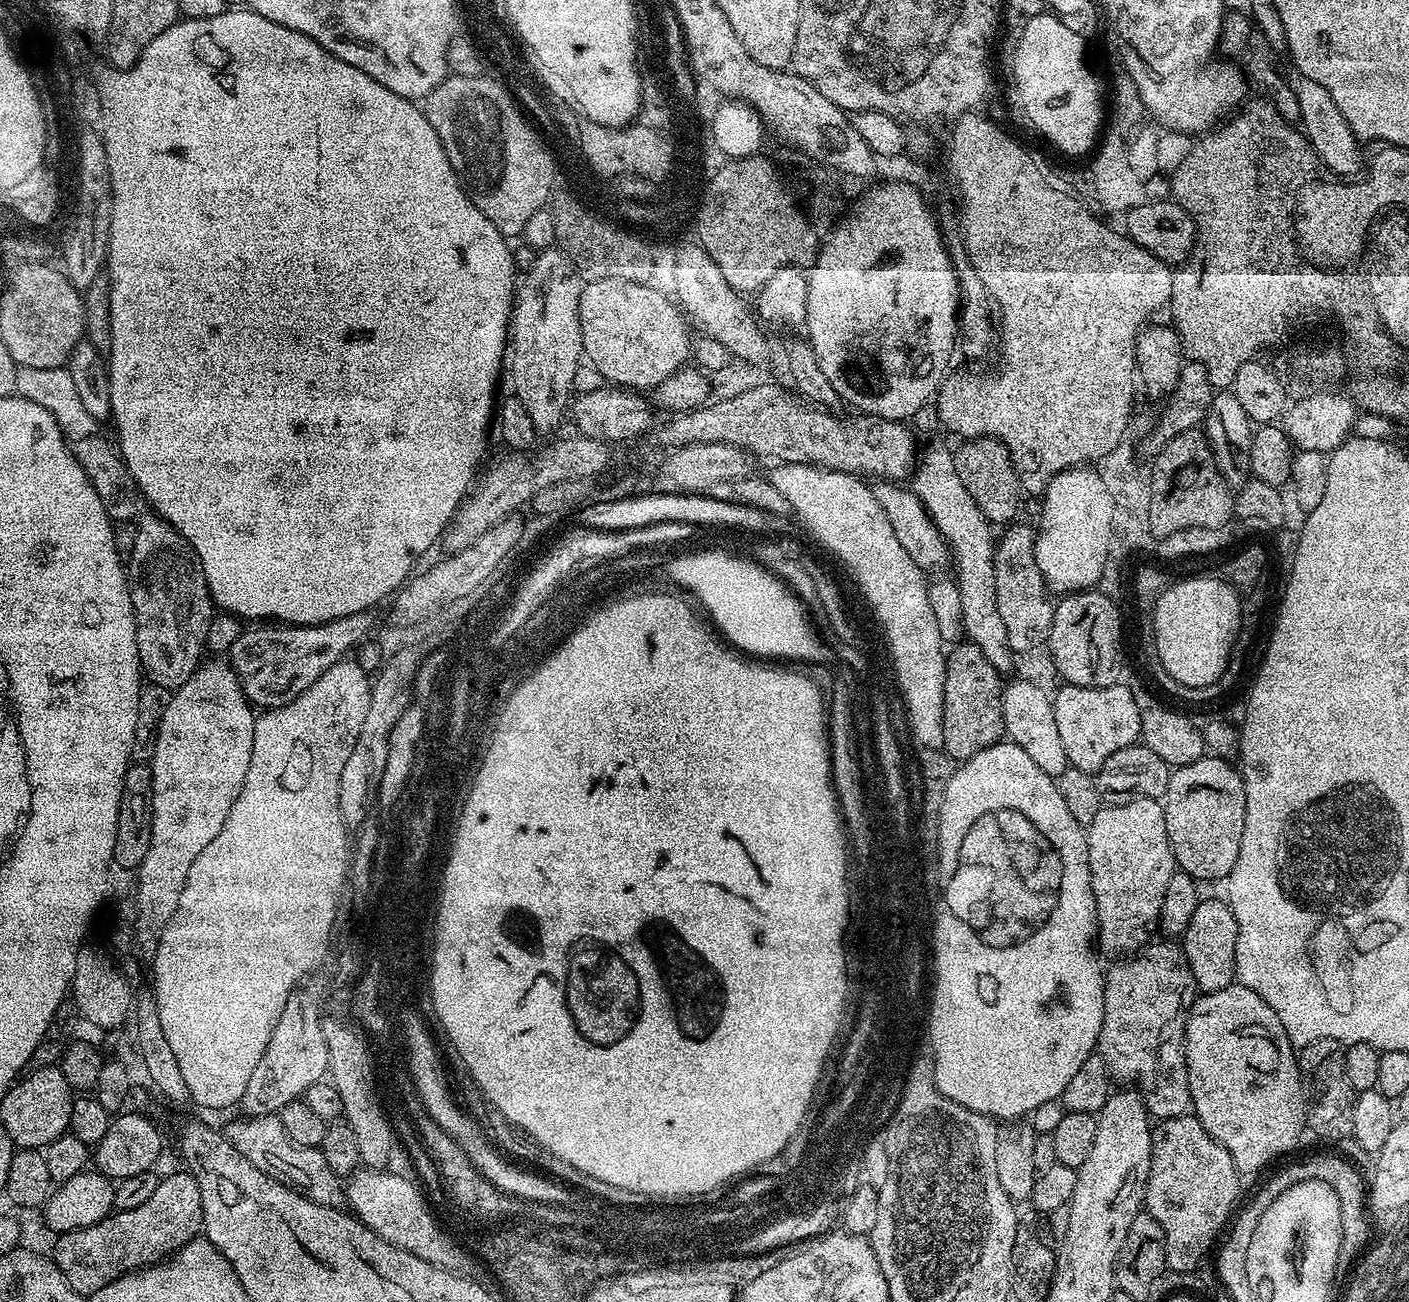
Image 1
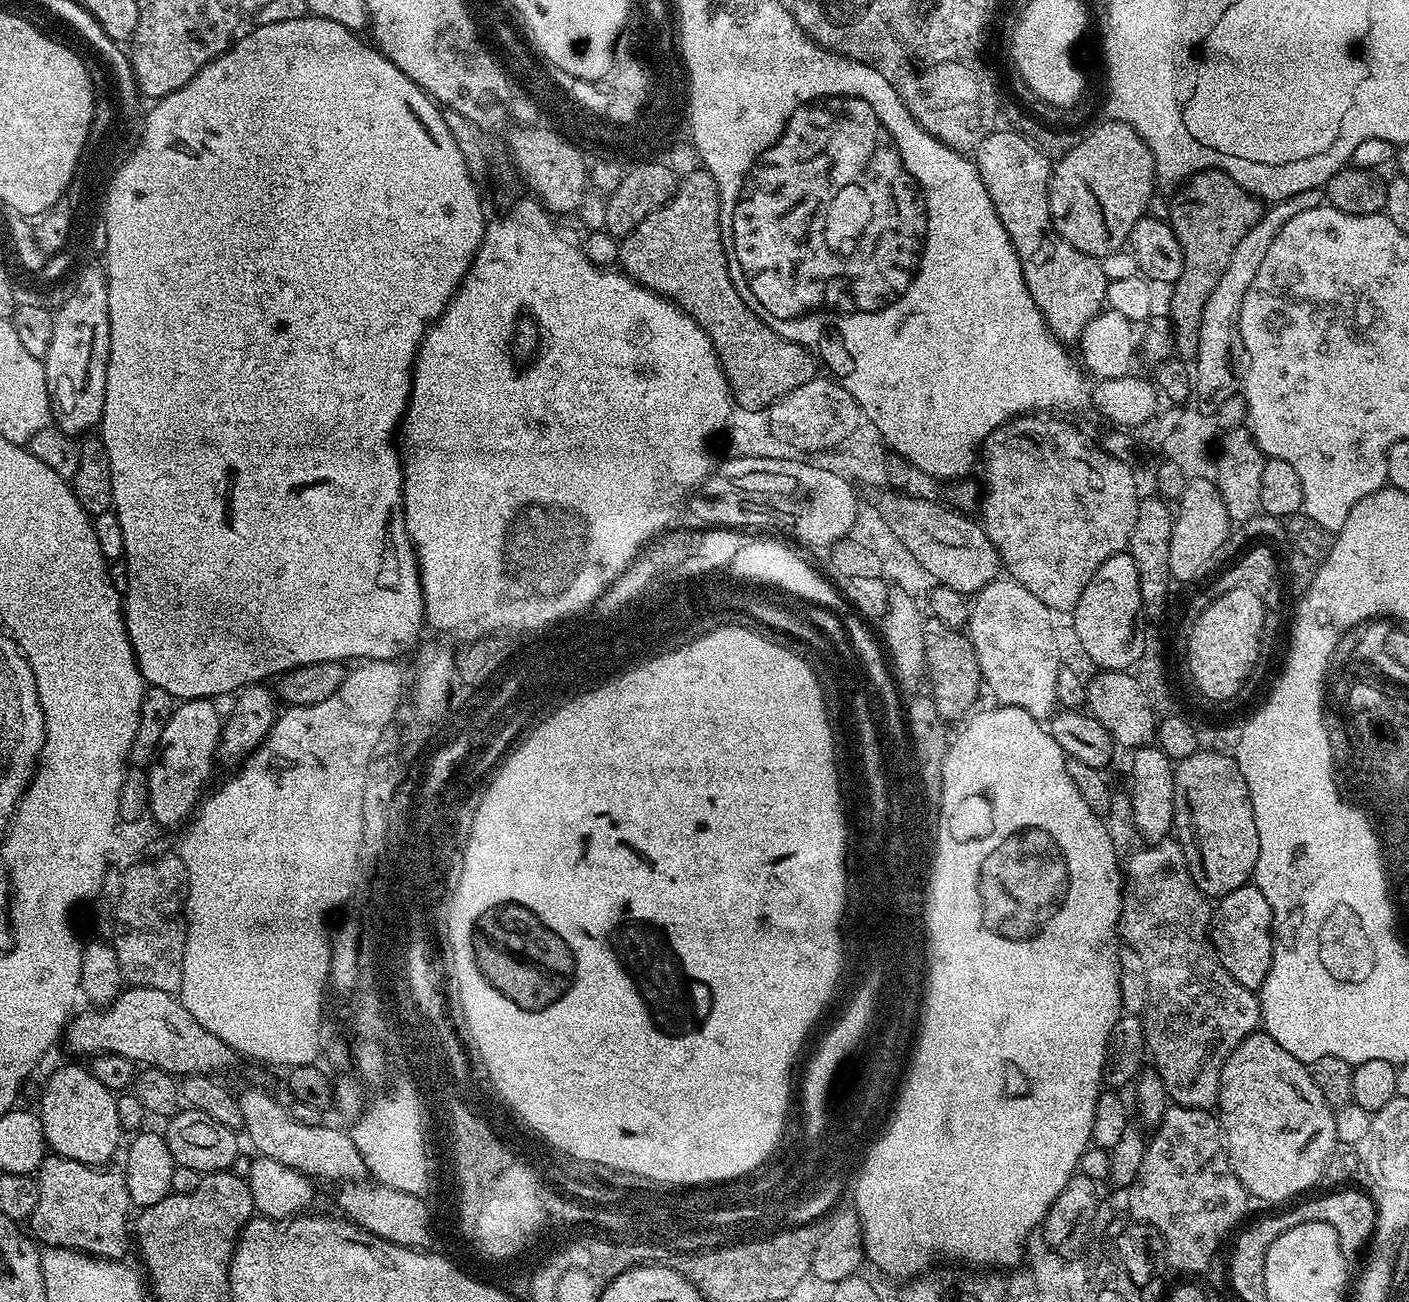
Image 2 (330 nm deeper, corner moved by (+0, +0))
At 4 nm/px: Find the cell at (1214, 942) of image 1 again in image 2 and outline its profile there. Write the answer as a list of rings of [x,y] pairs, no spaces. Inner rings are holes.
[[[1249,882],[1238,890],[1219,897],[1217,904],[1220,905],[1212,908],[1212,918],[1208,926],[1216,956],[1239,984],[1258,990],[1262,982],[1266,982],[1266,974],[1272,965],[1274,933],[1270,902],[1266,902],[1262,890],[1258,890],[1255,883]]]

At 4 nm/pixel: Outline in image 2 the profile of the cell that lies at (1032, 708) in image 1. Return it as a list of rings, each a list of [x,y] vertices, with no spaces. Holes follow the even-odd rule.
[[[1011,578],[991,580],[971,601],[969,628],[966,635],[971,640],[983,683],[997,696],[1001,705],[1026,710],[1036,720],[1047,721],[1057,711],[1056,687],[1058,670],[1062,667],[1060,652],[1056,649],[1056,636],[1052,633],[1053,613],[1026,586]]]

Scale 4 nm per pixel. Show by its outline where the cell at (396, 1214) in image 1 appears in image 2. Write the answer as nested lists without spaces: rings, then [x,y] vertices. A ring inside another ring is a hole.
[[[244,1088],[238,1092],[240,1113],[244,1119],[243,1131],[248,1131],[248,1140],[259,1155],[274,1158],[290,1170],[298,1170],[313,1181],[340,1180],[356,1182],[365,1175],[364,1159],[358,1154],[351,1135],[340,1128],[331,1128],[327,1123],[322,1126],[302,1126],[288,1113],[287,1107],[279,1104],[274,1097],[258,1088]]]

